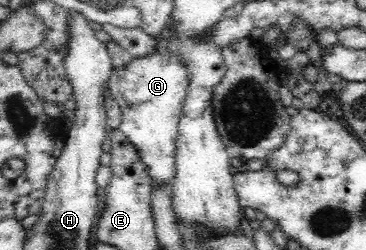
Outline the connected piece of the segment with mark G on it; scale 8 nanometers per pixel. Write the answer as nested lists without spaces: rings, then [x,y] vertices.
[[[163,44],[153,55],[133,57],[129,65],[115,68],[110,76],[108,97],[115,105],[119,105],[122,111],[122,120],[118,128],[135,146],[136,151],[139,151],[141,163],[147,167],[146,172],[152,181],[152,191],[157,191],[161,183],[169,183],[169,188],[171,188],[173,177],[175,177],[175,139],[178,135],[178,123],[189,85],[191,85],[189,67],[183,65],[178,57],[167,53]]]

